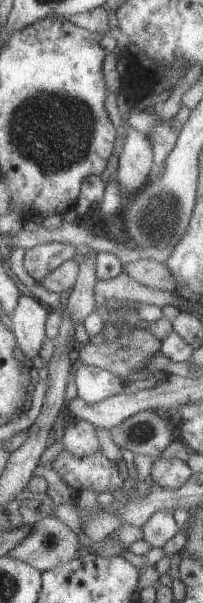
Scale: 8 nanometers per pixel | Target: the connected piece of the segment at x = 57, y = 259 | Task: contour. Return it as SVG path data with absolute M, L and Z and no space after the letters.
M49 243L30 248L26 256L27 270L39 282L43 282L47 276L78 254L77 247L73 243Z

